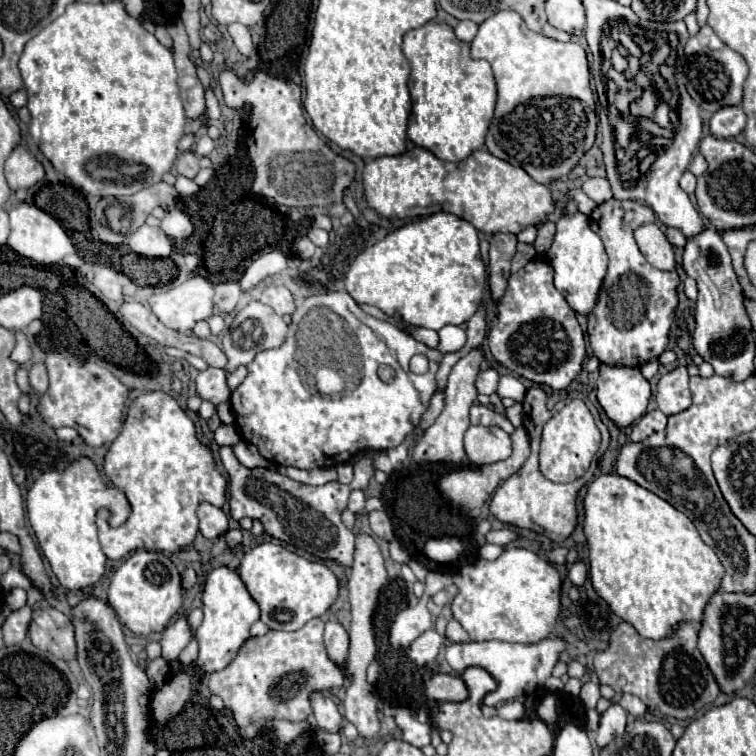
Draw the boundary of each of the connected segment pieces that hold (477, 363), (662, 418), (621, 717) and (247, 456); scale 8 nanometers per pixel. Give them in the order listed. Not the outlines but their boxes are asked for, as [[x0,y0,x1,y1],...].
[[413,348,483,464],[629,410,667,442],[597,704,627,748],[233,440,270,468]]

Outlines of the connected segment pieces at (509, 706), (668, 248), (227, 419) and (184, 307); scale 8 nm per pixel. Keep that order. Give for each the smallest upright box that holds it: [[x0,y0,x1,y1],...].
[[497,700,525,720],[635,224,675,270],[217,402,235,426],[151,276,213,332]]

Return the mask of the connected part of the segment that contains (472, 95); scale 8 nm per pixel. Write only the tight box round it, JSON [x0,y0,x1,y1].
[403,24,497,162]

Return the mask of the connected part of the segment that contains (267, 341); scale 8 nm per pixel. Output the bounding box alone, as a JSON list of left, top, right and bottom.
[223,302,287,372]

